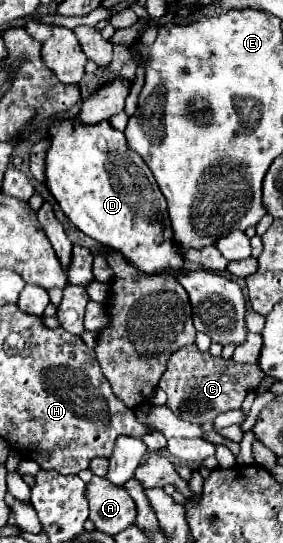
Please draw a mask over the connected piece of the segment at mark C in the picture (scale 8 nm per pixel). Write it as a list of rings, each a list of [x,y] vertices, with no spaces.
[[[188,345],[176,351],[170,361],[168,369],[164,371],[158,387],[166,391],[168,401],[166,405],[172,409],[176,417],[188,423],[212,423],[220,413],[230,409],[238,409],[246,397],[248,389],[256,389],[264,371],[258,365],[238,365],[232,359],[224,361],[222,357],[212,357],[210,353],[200,353],[196,345]]]

